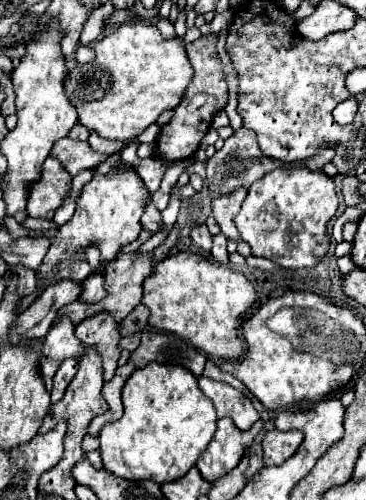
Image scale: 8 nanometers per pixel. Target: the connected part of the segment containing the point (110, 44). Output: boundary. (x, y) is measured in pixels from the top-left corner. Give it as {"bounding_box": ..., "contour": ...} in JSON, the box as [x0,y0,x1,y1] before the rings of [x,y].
{"bounding_box":[66,24,194,140],"contour":[[[120,24],[114,32],[110,32],[96,44],[94,52],[96,60],[92,66],[84,64],[80,70],[68,74],[66,96],[70,98],[70,104],[78,110],[80,124],[88,130],[96,130],[102,138],[110,140],[136,140],[148,126],[152,126],[158,120],[162,112],[174,110],[182,102],[182,96],[186,94],[186,88],[190,86],[190,80],[194,76],[182,38],[174,36],[166,40],[164,36],[160,36],[156,24]]]}

